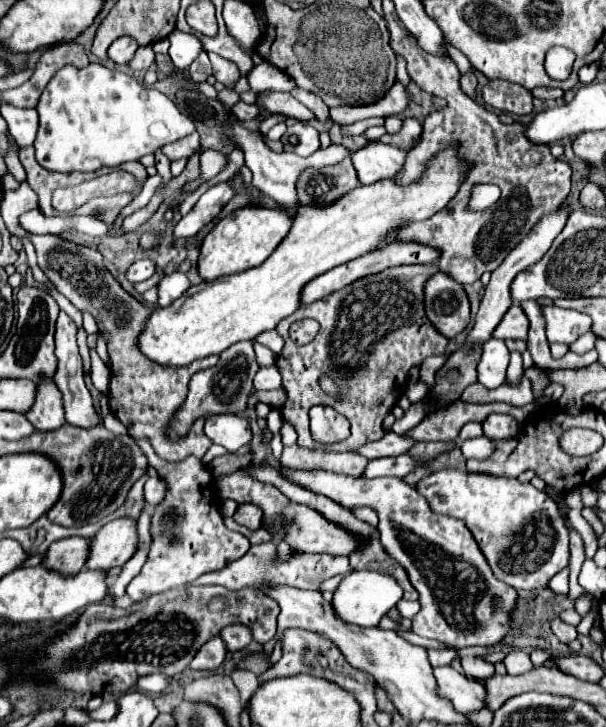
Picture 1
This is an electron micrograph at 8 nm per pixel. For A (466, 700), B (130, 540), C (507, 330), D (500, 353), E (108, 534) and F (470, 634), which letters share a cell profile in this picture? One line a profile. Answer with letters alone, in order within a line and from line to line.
A
B E
C
D
F

